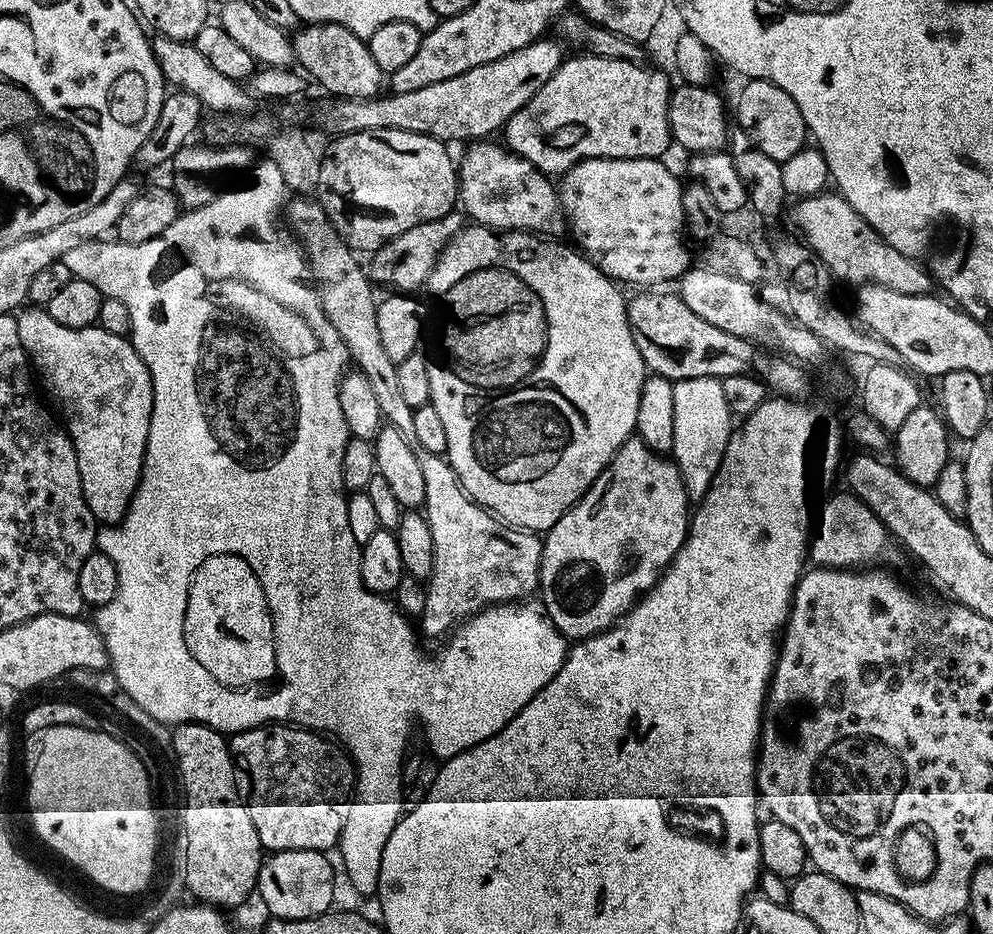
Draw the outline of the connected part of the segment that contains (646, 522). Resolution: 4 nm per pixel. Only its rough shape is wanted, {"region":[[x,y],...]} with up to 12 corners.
{"region":[[629,438],[543,537],[557,630],[611,628],[688,536],[667,455]]}

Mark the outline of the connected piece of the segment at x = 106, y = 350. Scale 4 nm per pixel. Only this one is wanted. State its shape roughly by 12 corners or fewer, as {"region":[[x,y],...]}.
{"region":[[16,316],[76,451],[119,525],[144,469],[152,379],[131,339]]}

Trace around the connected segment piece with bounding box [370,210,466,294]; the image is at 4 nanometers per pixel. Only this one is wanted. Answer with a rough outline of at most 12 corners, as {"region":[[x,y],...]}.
{"region":[[453,210],[371,253],[370,275],[388,290],[427,285],[465,227]]}

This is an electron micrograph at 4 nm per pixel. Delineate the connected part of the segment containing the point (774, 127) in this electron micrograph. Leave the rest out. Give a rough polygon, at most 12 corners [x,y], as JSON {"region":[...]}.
{"region":[[748,80],[735,123],[762,154],[795,161],[810,136],[798,102]]}

